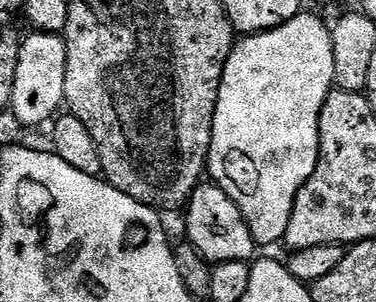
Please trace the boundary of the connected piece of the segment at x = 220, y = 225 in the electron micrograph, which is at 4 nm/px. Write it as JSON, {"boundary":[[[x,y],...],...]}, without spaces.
{"boundary":[[[201,184],[191,193],[191,201],[185,207],[187,213],[186,241],[195,247],[195,251],[206,258],[208,262],[228,262],[241,260],[251,262],[257,253],[253,236],[249,232],[249,224],[245,224],[245,216],[241,216],[241,208],[225,196],[220,186],[214,184]]]}

